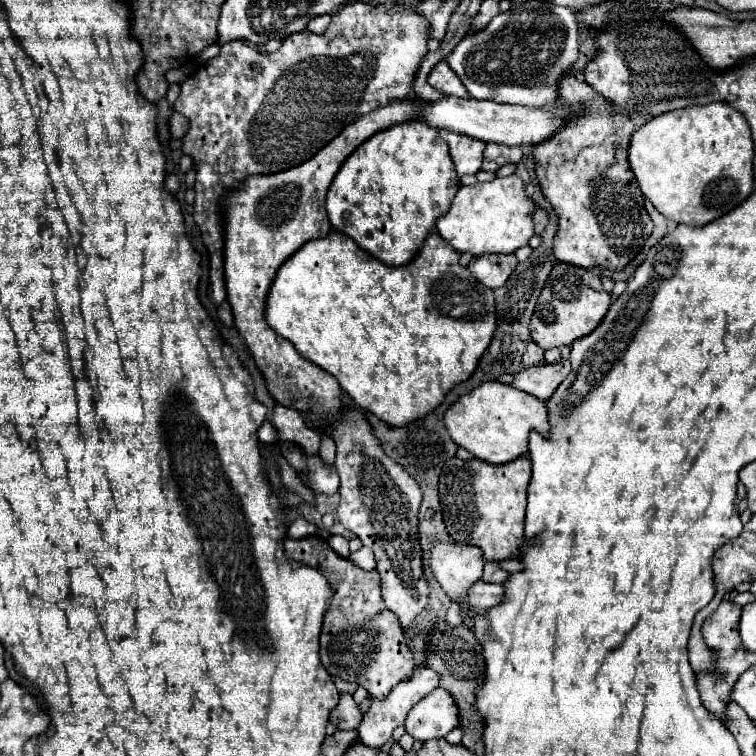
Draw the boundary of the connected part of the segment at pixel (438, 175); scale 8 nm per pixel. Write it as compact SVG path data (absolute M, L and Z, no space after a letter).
M408 121L372 135L344 161L328 189L326 213L334 231L348 235L360 249L384 261L384 265L400 267L410 263L426 237L436 231L436 219L450 209L458 189L454 161L444 139L424 121Z

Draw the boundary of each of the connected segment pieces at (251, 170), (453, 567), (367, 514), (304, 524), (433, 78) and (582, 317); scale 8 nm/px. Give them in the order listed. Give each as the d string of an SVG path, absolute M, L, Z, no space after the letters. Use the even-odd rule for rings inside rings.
M352 1L352 3L346 3L344 7L340 7L340 13L332 15L332 23L326 27L324 33L316 35L308 29L300 31L300 33L294 33L290 37L284 39L282 47L274 53L268 53L268 55L262 55L258 53L254 47L242 43L242 41L232 41L232 43L226 43L220 47L220 53L206 61L192 77L188 77L182 85L180 85L180 97L176 99L174 103L174 109L182 115L186 115L190 119L190 131L186 133L184 137L184 147L182 151L186 155L190 155L194 159L194 167L196 167L196 201L194 201L194 221L202 233L202 241L210 253L210 287L208 287L208 295L210 299L220 305L224 299L226 299L226 285L224 285L224 219L222 219L222 207L220 207L220 199L224 199L230 191L238 189L240 183L244 183L250 175L270 175L270 173L278 173L278 171L286 171L286 169L292 169L308 159L312 159L324 145L328 145L336 135L338 131L352 123L354 119L358 119L360 115L376 109L376 107L384 107L396 99L404 99L406 95L412 93L412 83L416 79L416 73L422 65L422 59L428 55L428 39L430 39L430 25L428 21L414 9L414 7L394 7L394 9L384 9L384 5L378 5L378 7L372 7L368 3L362 3L362 1ZM260 63L264 69L262 71L254 71L252 65Z
M436 543L432 547L432 571L438 579L438 583L442 585L444 593L450 597L452 603L458 603L462 613L464 613L464 621L462 625L468 627L470 631L474 631L474 623L476 623L476 615L478 615L478 609L470 607L466 603L466 597L468 597L468 591L470 587L482 579L482 569L484 569L484 557L482 557L482 551L474 545L460 545L460 543Z
M348 407L346 411L344 411L344 415L342 415L342 419L336 423L336 427L334 427L334 443L336 443L336 471L338 471L338 475L340 475L340 507L338 507L338 521L346 527L346 529L350 529L352 533L356 533L358 537L360 537L360 541L366 545L366 547L370 547L372 551L374 551L374 557L376 557L376 563L378 563L378 567L376 567L376 571L380 573L380 577L382 577L382 599L384 599L384 603L386 603L386 607L390 609L390 611L394 611L396 613L396 617L398 617L398 621L402 623L402 629L404 631L408 631L410 629L410 625L414 623L414 619L426 609L426 601L428 601L428 579L424 577L424 569L422 569L422 547L420 547L420 543L418 543L418 509L420 509L420 503L422 503L422 491L420 491L420 487L418 487L418 483L404 471L404 467L400 467L396 461L392 461L386 453L384 453L384 449L380 447L380 441L372 435L372 427L366 423L366 419L364 419L364 415L356 409L356 407Z
M296 519L290 527L288 527L288 537L294 537L294 539L300 539L300 537L308 537L308 535L316 535L318 533L318 527L308 523L306 519Z
M440 61L440 63L430 71L430 75L428 75L428 83L430 83L434 89L446 93L446 95L464 97L464 99L468 97L466 87L460 83L458 75L448 67L446 61Z
M558 263L548 277L548 283L542 289L538 299L530 333L532 341L540 349L554 349L554 347L570 347L574 341L590 335L606 317L610 309L610 293L602 289L600 277L592 271L584 271L582 267L572 267L566 263Z

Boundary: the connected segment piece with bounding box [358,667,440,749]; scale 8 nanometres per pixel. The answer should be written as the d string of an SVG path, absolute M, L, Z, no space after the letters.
M418 667L418 669L414 671L412 679L410 679L410 681L404 681L404 683L398 683L398 685L390 691L390 695L388 695L386 699L382 699L382 701L372 701L368 713L364 715L364 719L362 719L360 727L358 727L360 741L362 741L364 745L368 745L368 747L374 747L374 749L382 747L386 741L390 741L392 731L394 731L396 727L400 727L400 725L404 725L408 711L410 711L420 699L424 699L426 695L430 695L430 693L438 687L438 683L440 683L440 675L438 675L434 669L430 669L430 667Z

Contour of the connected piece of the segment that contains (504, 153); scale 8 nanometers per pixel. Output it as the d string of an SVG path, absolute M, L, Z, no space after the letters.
M488 143L484 149L482 169L484 171L496 171L506 163L520 163L522 157L524 157L522 147L504 147L504 145Z

